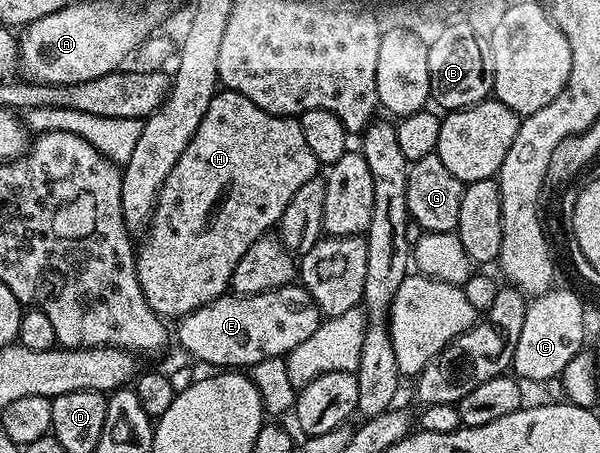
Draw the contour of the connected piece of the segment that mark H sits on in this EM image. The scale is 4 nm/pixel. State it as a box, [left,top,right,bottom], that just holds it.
[135,91,319,319]

